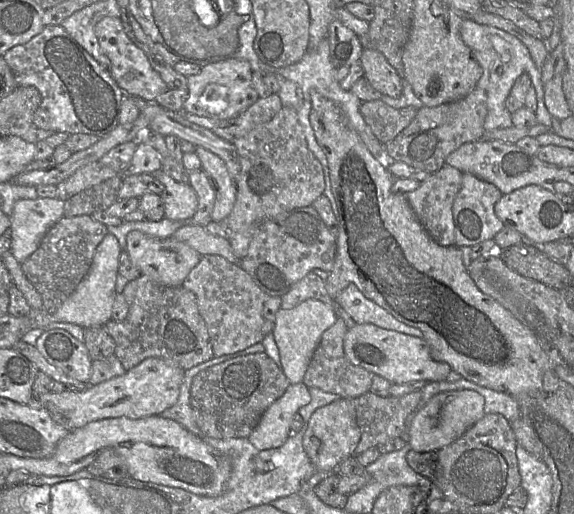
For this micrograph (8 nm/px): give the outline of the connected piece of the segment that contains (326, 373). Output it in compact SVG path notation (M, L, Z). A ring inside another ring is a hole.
M338 317L334 325L323 333L304 376L303 382L308 388L318 388L327 393L337 394L340 398L348 399L356 399L369 392L375 374L353 365L347 359L343 348L347 330L345 321Z

